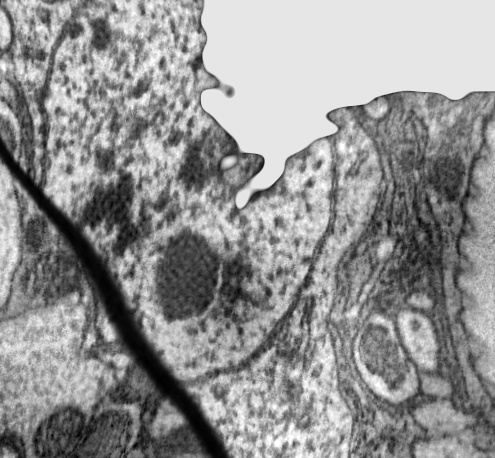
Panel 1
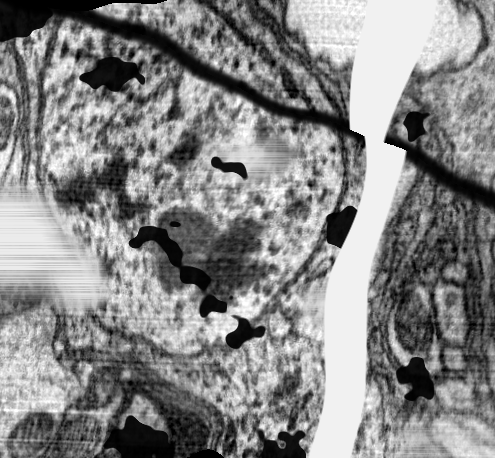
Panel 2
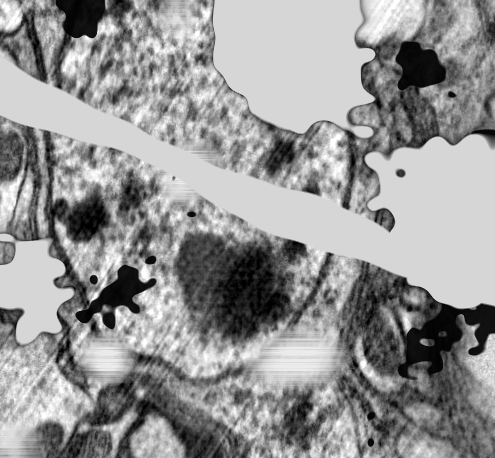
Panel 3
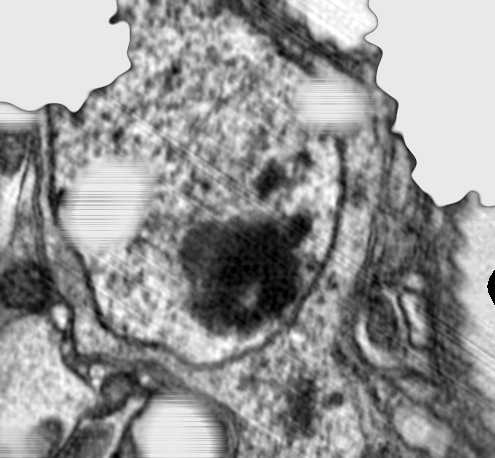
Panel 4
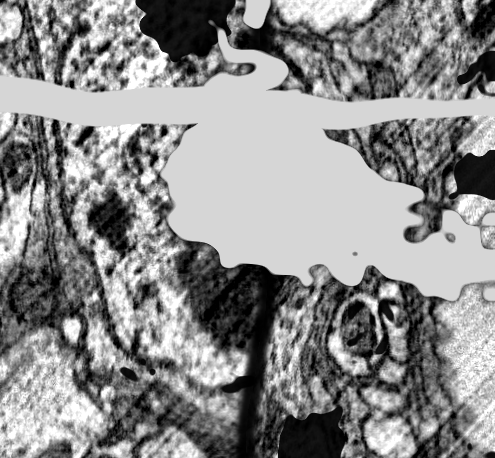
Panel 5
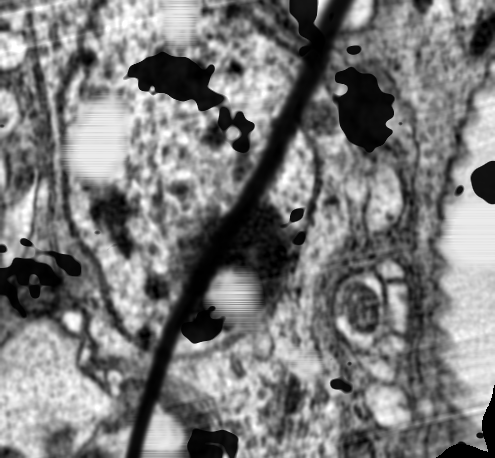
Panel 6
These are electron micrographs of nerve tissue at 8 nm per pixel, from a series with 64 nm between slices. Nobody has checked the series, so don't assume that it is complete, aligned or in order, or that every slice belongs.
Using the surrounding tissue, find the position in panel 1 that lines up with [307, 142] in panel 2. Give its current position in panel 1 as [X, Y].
[292, 170]

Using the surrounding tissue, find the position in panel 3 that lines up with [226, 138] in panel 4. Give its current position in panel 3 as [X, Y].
[231, 122]

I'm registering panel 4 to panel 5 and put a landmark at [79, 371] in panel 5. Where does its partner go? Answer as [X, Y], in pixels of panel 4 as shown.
[67, 352]

